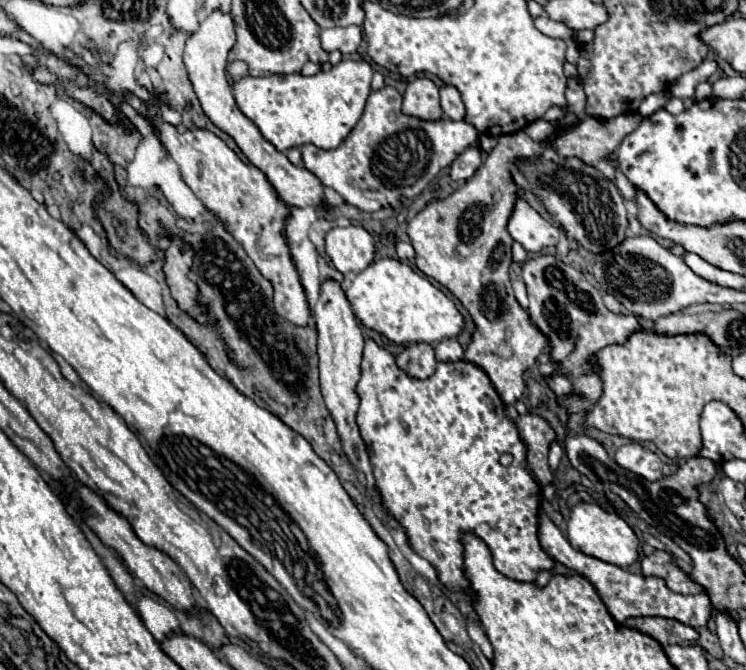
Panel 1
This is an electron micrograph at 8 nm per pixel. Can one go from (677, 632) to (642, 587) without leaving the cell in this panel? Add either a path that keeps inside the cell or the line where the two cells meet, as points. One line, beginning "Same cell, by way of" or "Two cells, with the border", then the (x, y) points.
Two cells, with the border (623, 624), (628, 618), (633, 617), (662, 617), (678, 620), (682, 624), (687, 624), (697, 629)

